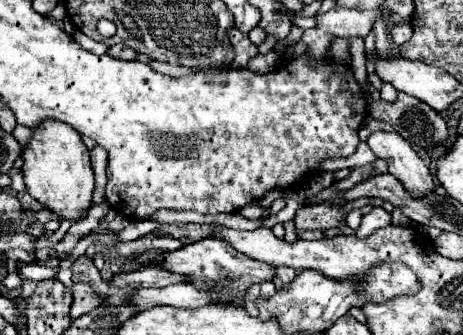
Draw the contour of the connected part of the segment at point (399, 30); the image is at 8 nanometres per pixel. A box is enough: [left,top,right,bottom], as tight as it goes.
[390,23,412,45]

